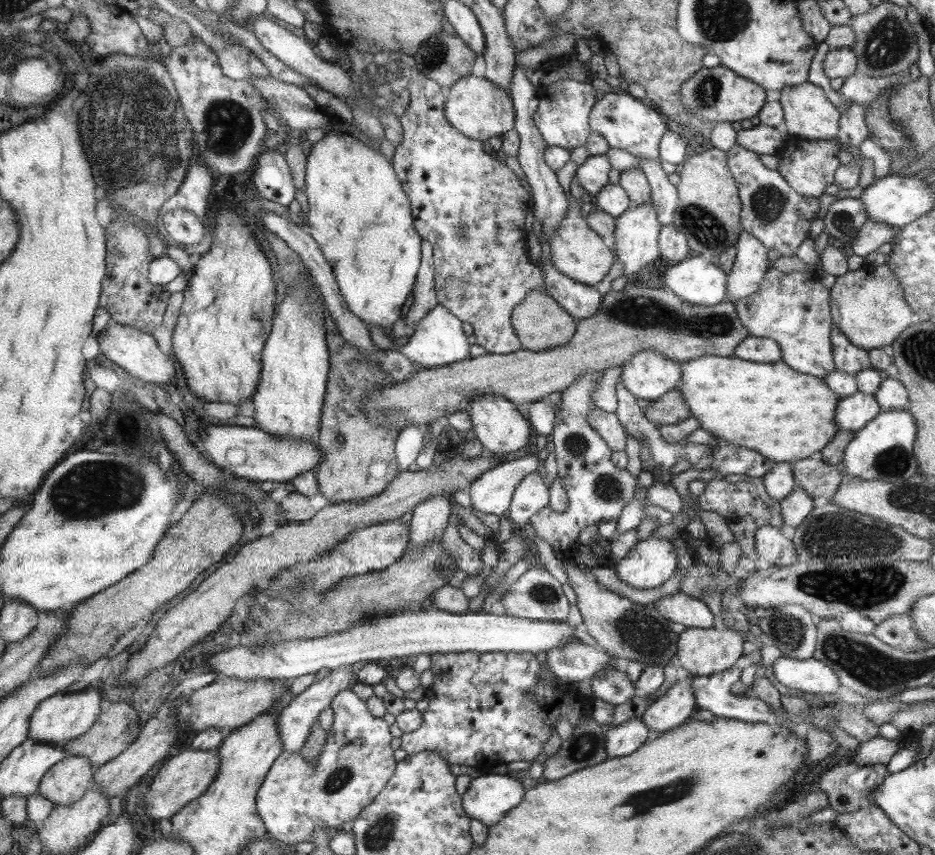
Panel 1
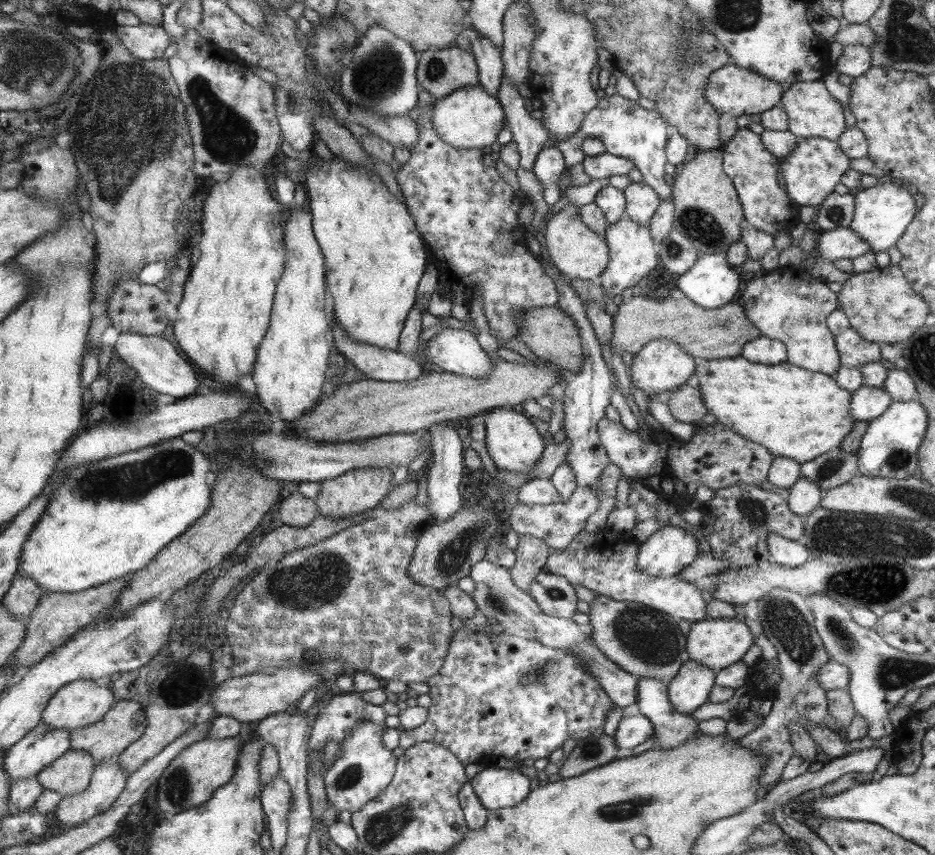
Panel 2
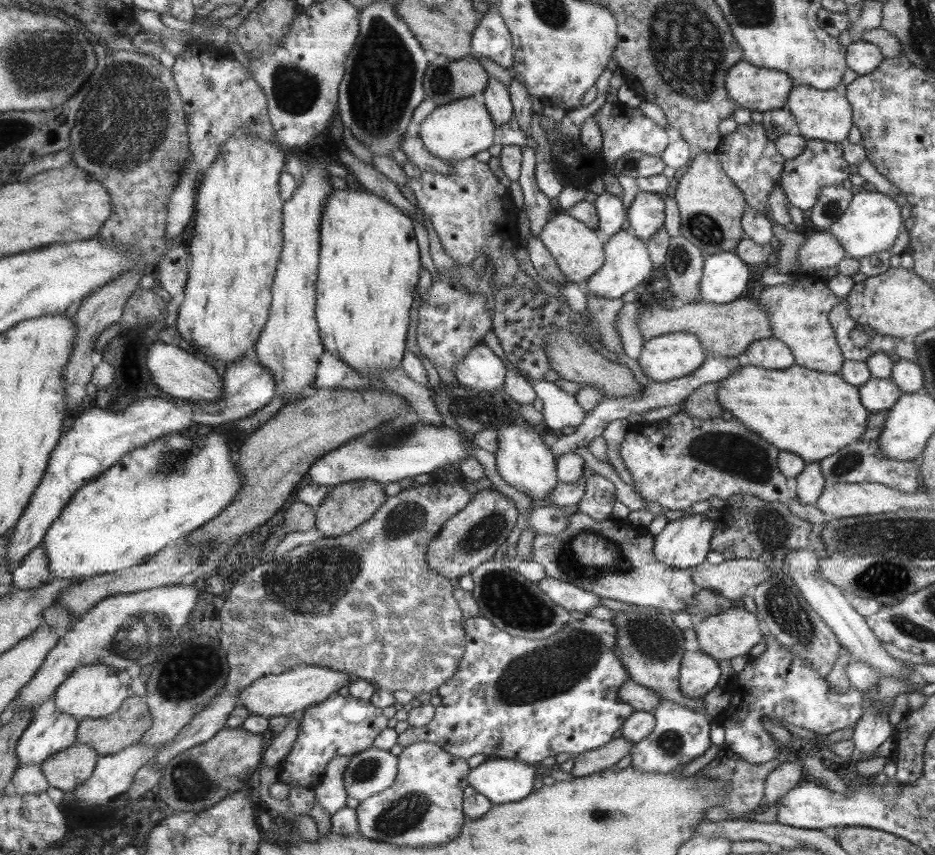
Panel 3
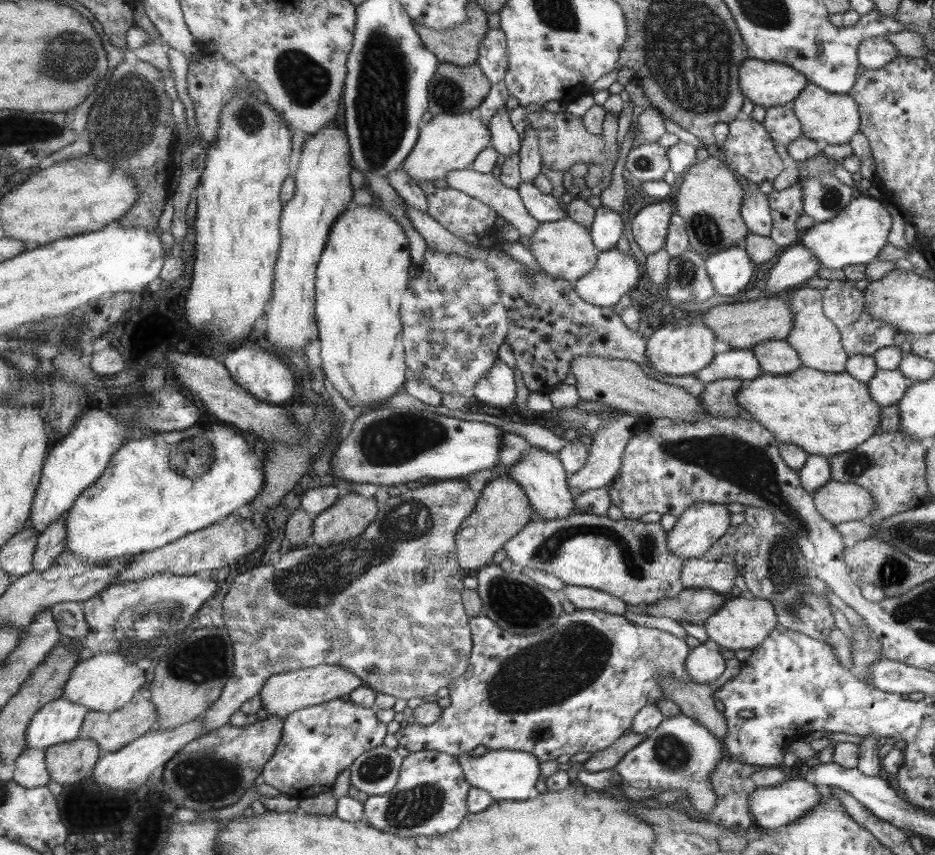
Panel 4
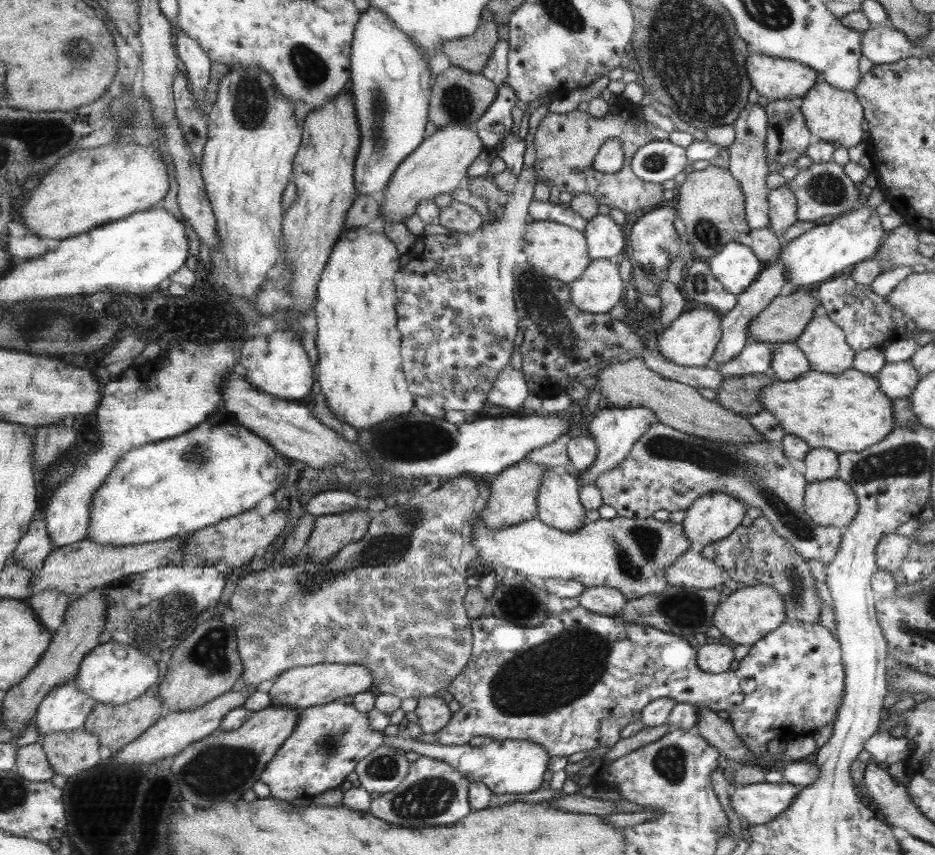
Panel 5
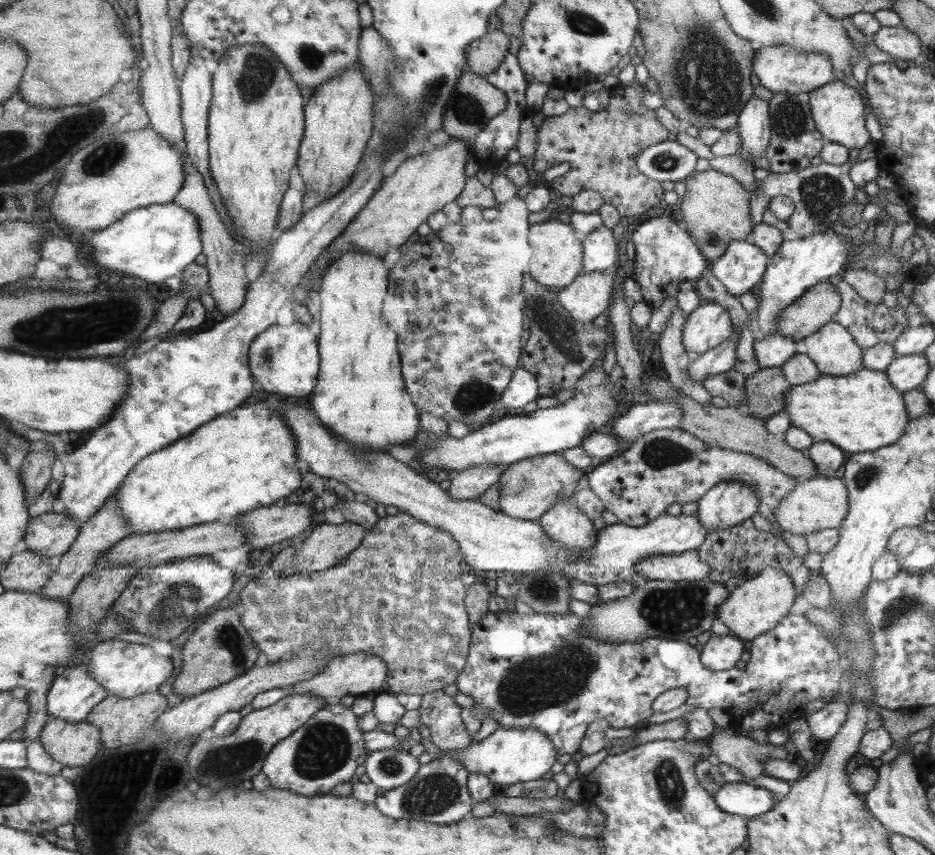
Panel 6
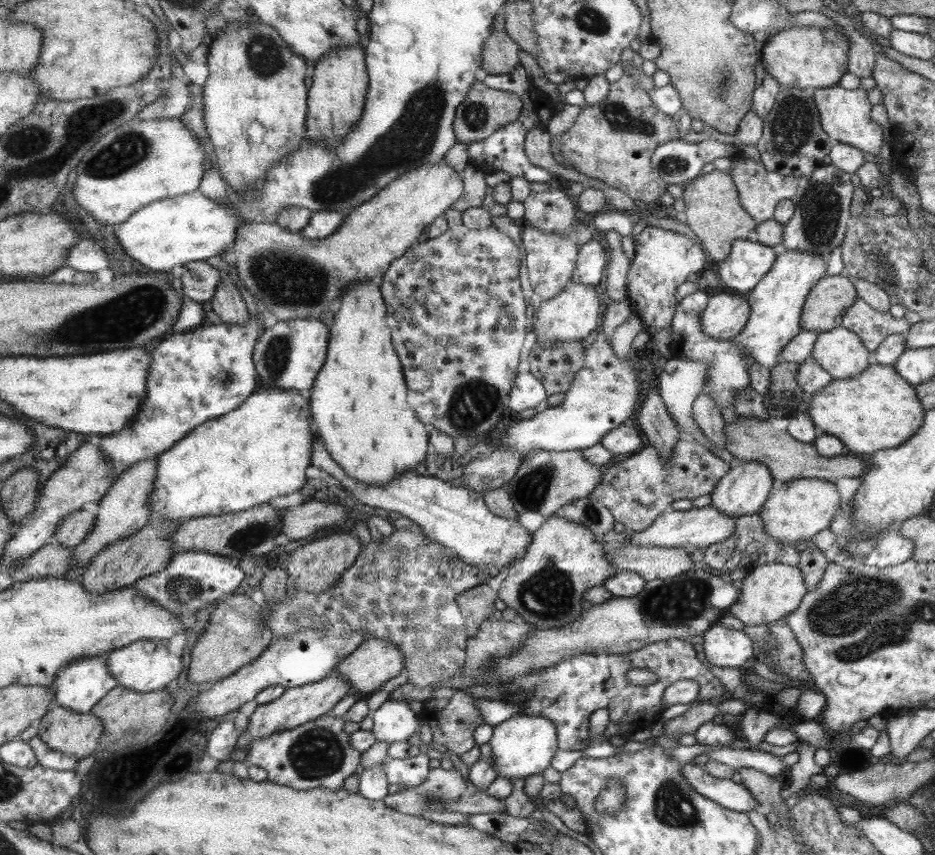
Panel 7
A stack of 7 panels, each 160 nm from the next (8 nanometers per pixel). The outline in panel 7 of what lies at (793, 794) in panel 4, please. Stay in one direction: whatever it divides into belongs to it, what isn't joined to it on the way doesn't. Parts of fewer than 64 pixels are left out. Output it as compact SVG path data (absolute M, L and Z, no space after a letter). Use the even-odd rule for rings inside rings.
M683 763L681 770L684 779L694 791L704 795L704 798L711 799L719 806L737 813L759 810L753 795L743 785L737 784L731 779L713 778L713 775L699 765Z

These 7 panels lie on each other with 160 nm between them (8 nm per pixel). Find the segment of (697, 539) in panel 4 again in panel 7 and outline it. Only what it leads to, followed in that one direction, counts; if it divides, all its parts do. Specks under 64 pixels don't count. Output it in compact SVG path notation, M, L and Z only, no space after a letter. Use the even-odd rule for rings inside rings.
M757 461L738 462L719 481L710 493L710 504L721 514L733 518L760 512L768 500L773 478L771 472Z

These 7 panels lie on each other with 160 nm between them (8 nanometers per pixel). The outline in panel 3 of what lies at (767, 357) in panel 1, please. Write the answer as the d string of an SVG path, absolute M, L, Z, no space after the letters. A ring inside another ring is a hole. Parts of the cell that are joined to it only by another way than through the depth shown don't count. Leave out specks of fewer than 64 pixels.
M772 337L753 341L744 353L751 366L765 370L783 370L795 364L791 348Z

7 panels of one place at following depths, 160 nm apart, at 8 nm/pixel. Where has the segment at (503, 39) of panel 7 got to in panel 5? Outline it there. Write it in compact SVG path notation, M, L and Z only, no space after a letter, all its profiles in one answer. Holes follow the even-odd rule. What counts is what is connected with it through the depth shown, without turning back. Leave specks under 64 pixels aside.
M484 12L475 33L443 42L439 52L447 56L451 67L461 67L463 70L479 73L499 41L496 27L497 24L489 19L489 14Z

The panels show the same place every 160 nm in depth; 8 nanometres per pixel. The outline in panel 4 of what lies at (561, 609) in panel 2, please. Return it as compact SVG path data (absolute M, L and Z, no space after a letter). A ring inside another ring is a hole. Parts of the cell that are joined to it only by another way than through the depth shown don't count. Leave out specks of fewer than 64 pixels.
M563 585L559 592L562 598L567 600L575 607L573 613L562 612L555 622L546 628L532 634L531 636L523 636L522 634L511 634L506 630L501 630L492 620L489 620L485 615L477 615L473 618L468 618L468 625L471 627L472 648L471 656L468 660L468 668L461 677L457 677L447 685L449 706L441 709L440 717L428 724L423 725L406 725L399 727L393 734L397 739L398 746L402 746L408 752L417 752L420 750L438 750L448 755L465 754L471 752L477 746L484 746L489 749L503 749L503 750L523 750L528 751L529 754L536 755L536 758L541 762L548 760L555 760L559 754L575 754L577 752L594 753L598 750L607 749L608 746L613 745L619 736L629 728L632 724L631 720L640 709L645 705L654 704L658 698L664 698L663 689L660 686L660 678L665 677L667 681L673 679L674 681L691 681L685 669L685 658L690 652L689 648L683 644L683 640L677 640L675 636L671 636L663 630L641 627L633 625L622 617L625 612L626 605L624 600L617 598L616 595L605 594L605 591L593 590L592 588L585 588L581 586L567 586Z

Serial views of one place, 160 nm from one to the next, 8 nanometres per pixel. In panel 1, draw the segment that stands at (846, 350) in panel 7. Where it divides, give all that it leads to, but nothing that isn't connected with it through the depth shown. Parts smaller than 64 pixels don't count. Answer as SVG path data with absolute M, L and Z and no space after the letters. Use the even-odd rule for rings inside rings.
M768 267L757 287L757 290L747 298L742 298L734 303L736 315L745 326L750 336L756 338L773 339L779 344L781 355L780 360L792 370L799 370L801 374L813 375L815 378L823 379L826 374L836 370L833 363L832 352L832 318L830 306L830 289L821 284L820 276L815 272L791 271L785 274L784 271Z

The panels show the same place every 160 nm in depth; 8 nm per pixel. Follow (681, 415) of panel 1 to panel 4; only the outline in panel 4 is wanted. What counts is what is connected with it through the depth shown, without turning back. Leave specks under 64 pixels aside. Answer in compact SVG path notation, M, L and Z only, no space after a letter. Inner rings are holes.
M738 379L715 380L705 384L705 390L698 397L701 402L700 410L712 417L735 417L741 408L737 393L742 385L743 382Z

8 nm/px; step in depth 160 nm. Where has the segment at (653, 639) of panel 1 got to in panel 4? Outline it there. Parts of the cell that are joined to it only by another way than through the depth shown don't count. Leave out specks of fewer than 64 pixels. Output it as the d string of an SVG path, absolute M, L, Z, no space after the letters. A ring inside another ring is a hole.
M735 657L723 662L725 668L713 683L695 684L692 680L683 682L660 678L664 698L674 702L681 714L696 719L717 738L722 738L727 732L729 722L713 707L714 690L720 688L731 677L738 675L740 669L739 661Z

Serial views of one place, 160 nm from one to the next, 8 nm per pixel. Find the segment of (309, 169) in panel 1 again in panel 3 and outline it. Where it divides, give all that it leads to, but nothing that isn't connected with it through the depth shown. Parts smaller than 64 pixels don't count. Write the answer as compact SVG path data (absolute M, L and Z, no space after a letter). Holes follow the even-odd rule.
M364 188L333 189L328 197L324 198L323 214L320 218L320 250L319 250L319 276L316 280L316 323L319 328L320 339L324 341L324 348L327 352L335 352L343 364L349 364L357 372L365 370L372 377L377 378L379 374L393 370L395 366L400 366L404 360L405 354L405 332L409 326L409 310L413 304L415 296L415 284L418 283L421 262L419 262L419 248L413 238L413 224L409 216L405 215L396 206L393 206L388 200L370 193Z

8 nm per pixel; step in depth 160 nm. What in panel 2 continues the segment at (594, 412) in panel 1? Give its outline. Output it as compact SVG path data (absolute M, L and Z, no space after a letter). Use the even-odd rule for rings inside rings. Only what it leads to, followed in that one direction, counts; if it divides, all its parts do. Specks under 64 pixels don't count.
M603 417L599 422L599 439L600 442L603 444L604 449L607 451L608 462L615 464L617 468L620 469L620 472L623 476L629 479L634 479L638 481L640 478L647 478L647 483L643 485L645 489L652 491L655 497L663 498L671 501L677 502L677 505L686 504L687 502L691 501L692 495L695 495L695 489L698 486L706 486L710 488L712 491L716 491L717 489L723 489L726 486L736 485L737 483L741 483L742 485L758 485L763 480L767 480L768 470L771 468L772 460L774 456L771 454L769 450L767 450L764 446L759 446L759 444L753 444L753 442L749 442L749 440L741 440L741 436L737 436L737 434L733 434L731 430L728 428L723 428L720 424L715 422L698 422L693 423L694 426L694 433L691 435L689 439L679 439L670 436L667 432L661 430L661 436L657 436L659 440L653 444L653 441L650 438L650 441L647 443L641 442L639 438L637 438L637 434L635 432L627 432L627 429L623 428L623 425L619 422L608 421L605 417ZM653 476L657 476L657 480L653 482L655 486L649 486L649 478L653 478Z

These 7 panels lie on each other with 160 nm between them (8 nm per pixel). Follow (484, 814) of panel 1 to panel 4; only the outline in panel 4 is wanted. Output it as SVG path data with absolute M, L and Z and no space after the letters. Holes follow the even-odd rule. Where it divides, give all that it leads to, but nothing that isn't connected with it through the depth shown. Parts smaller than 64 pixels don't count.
M489 749L477 757L471 752L455 755L457 762L465 771L465 778L471 787L485 790L495 801L527 801L529 792L535 788L539 778L540 764L536 755L523 750Z

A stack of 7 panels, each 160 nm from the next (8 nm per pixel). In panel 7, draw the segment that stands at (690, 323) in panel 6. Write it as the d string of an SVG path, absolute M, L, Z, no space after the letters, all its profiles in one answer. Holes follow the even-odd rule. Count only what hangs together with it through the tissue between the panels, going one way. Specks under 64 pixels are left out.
M710 292L706 307L701 311L701 333L715 341L737 337L748 322L750 306L735 295Z

